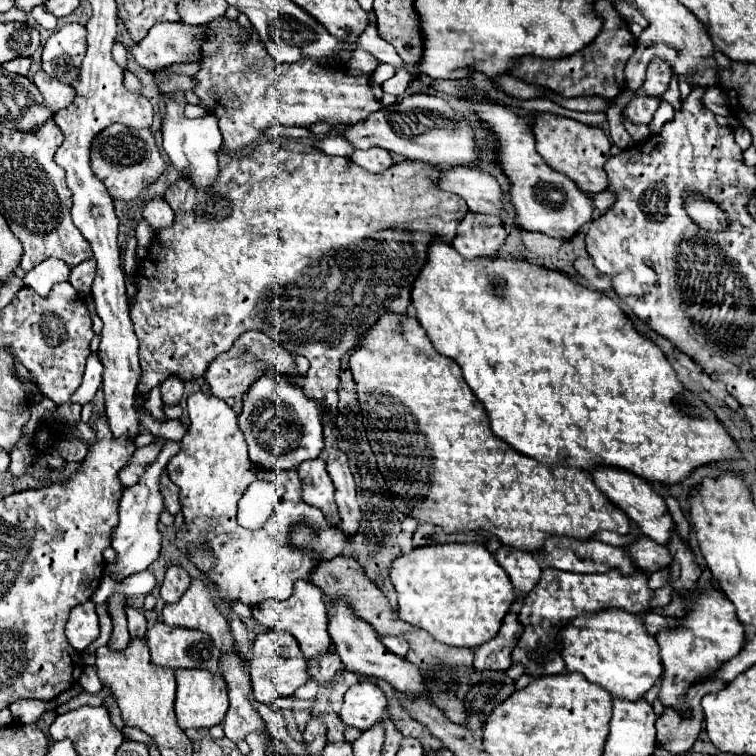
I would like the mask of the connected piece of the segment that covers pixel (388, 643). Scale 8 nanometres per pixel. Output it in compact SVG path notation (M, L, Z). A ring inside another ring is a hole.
M382 636L380 642L382 642L388 650L392 650L394 654L398 654L398 656L404 656L404 654L408 652L408 642L406 642L404 638L400 638L400 636Z

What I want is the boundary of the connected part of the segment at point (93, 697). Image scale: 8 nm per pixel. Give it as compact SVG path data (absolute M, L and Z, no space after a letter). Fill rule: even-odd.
M104 688L104 690L101 690L96 694L85 694L84 691L78 696L72 698L66 704L59 706L56 709L56 715L64 714L69 710L79 708L80 706L100 706L103 703L104 696L108 696L108 694L110 694L110 690L108 690L108 688Z

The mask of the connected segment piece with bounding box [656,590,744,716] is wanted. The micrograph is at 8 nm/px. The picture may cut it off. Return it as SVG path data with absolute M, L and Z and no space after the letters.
M706 590L698 600L690 600L694 610L688 618L680 620L680 628L664 628L656 634L660 644L660 660L664 666L662 686L658 700L664 708L676 710L680 716L690 716L692 710L686 704L686 692L702 678L710 678L724 662L734 658L744 646L744 626L738 622L734 606L718 590Z

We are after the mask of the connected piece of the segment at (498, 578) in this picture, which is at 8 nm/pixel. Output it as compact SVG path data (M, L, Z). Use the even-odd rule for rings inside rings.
M474 542L414 548L392 562L390 578L398 592L398 618L430 632L438 642L444 642L448 646L474 648L492 640L498 634L504 616L510 612L510 606L516 600L514 586L510 586L510 578L506 578L502 566L494 562L494 556L486 550L484 544Z

